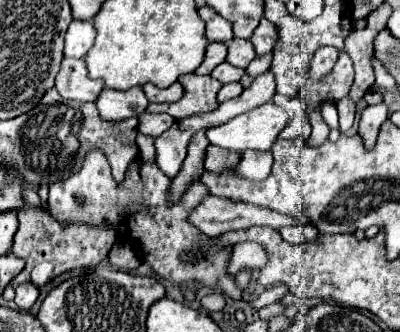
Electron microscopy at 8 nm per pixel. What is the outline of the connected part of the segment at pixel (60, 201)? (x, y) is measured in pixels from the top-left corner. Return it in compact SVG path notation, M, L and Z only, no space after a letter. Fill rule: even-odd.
M92 151L86 155L84 165L76 175L50 185L48 209L54 219L60 219L60 223L88 223L90 227L112 227L110 219L124 219L126 225L128 219L128 239L140 245L144 261L162 279L174 285L194 283L218 287L228 297L242 299L234 279L228 275L232 245L218 245L214 237L202 235L198 227L188 223L188 211L192 211L200 199L208 197L208 187L194 181L178 201L170 201L170 187L172 179L168 179L156 163L146 163L142 159L134 159L126 171L126 179L116 183L104 153ZM184 253L194 253L194 259L184 261Z

